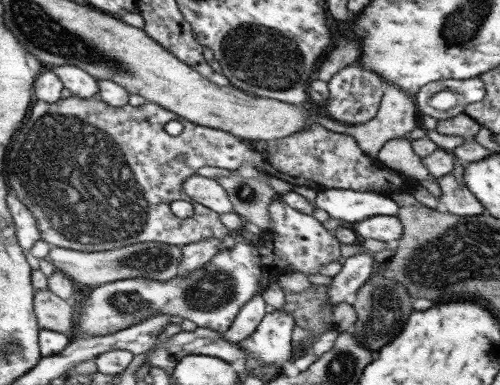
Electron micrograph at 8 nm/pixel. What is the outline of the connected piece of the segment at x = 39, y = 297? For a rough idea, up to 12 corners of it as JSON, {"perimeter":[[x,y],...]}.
{"perimeter":[[45,288],[32,308],[41,329],[72,335],[72,303]]}

